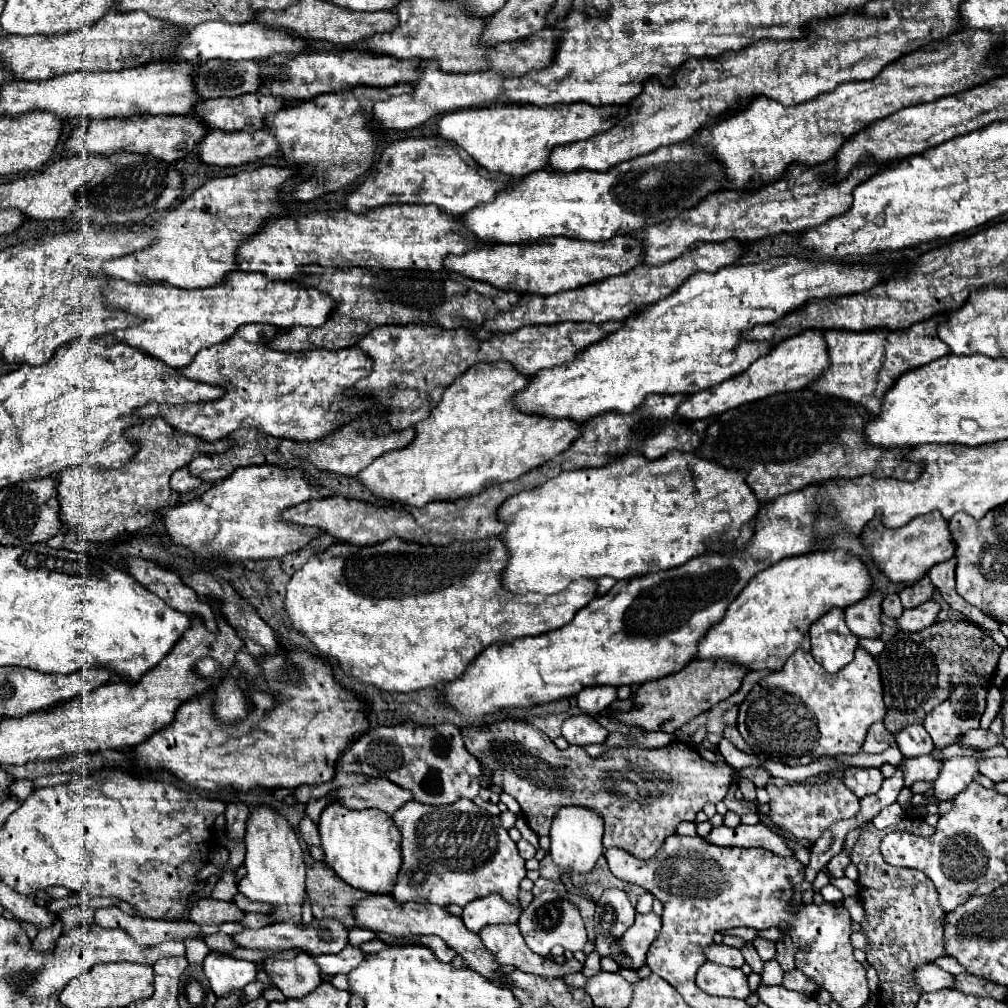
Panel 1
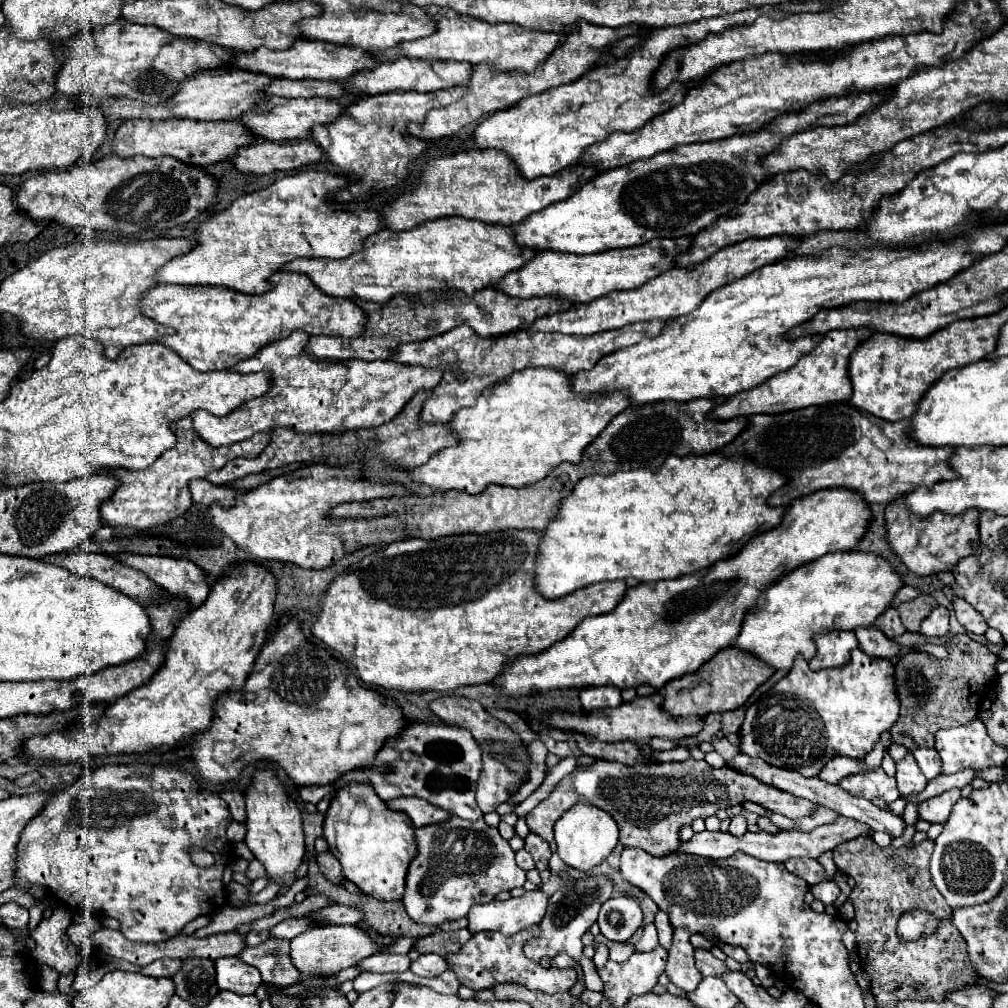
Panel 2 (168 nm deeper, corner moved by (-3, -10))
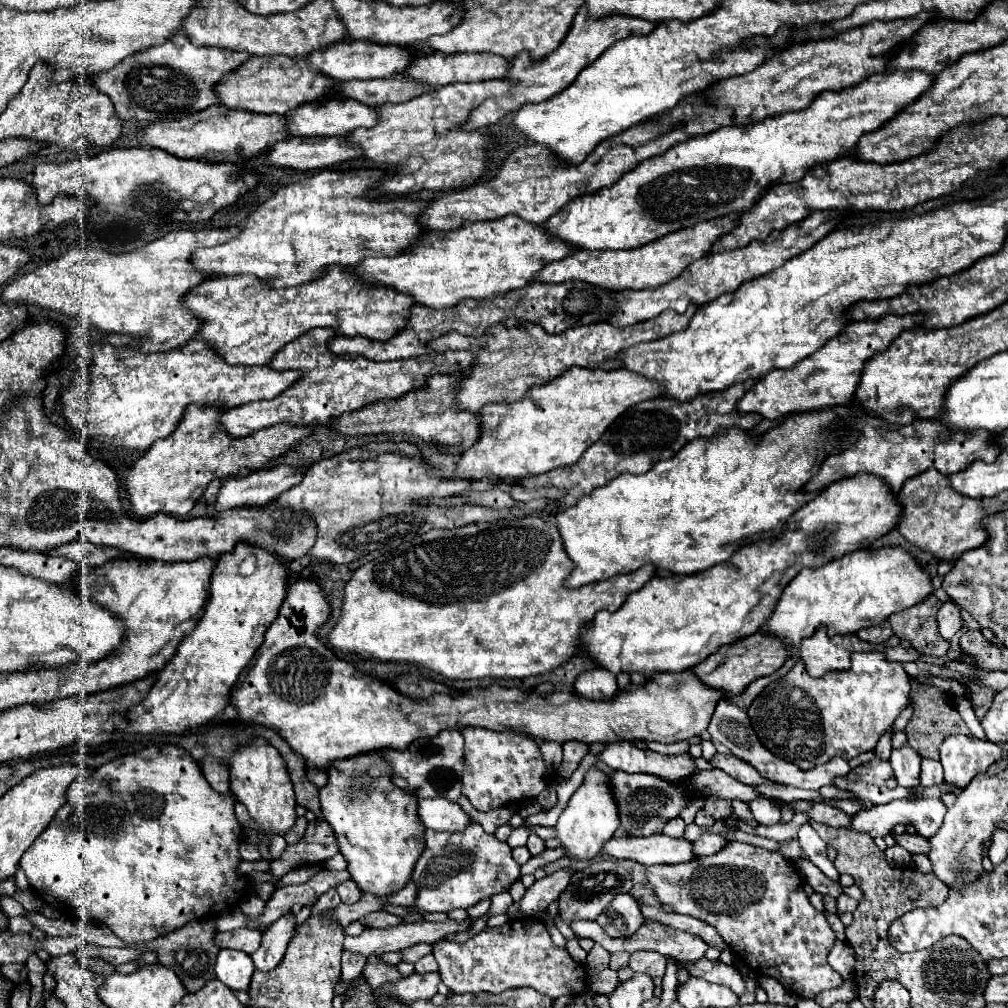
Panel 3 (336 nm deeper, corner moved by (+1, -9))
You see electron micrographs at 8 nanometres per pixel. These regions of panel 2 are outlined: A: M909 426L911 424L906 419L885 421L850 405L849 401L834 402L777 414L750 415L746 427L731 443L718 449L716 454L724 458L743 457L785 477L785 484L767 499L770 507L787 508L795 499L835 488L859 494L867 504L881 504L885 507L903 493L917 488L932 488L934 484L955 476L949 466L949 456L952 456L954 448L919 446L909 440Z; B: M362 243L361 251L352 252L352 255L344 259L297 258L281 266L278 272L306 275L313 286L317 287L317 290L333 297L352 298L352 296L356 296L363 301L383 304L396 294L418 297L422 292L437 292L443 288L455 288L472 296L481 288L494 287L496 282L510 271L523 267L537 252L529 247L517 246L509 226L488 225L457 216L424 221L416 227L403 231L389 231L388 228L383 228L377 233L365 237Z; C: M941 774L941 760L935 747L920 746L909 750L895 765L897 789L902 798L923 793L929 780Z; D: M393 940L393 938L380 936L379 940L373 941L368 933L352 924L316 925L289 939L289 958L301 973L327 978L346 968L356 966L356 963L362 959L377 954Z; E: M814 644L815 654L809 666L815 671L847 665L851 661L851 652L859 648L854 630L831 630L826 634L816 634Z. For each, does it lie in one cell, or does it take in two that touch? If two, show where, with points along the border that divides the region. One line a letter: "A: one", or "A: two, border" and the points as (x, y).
A: one
B: one
C: two, border (909, 752), (919, 766), (919, 769), (929, 779)
D: one
E: one

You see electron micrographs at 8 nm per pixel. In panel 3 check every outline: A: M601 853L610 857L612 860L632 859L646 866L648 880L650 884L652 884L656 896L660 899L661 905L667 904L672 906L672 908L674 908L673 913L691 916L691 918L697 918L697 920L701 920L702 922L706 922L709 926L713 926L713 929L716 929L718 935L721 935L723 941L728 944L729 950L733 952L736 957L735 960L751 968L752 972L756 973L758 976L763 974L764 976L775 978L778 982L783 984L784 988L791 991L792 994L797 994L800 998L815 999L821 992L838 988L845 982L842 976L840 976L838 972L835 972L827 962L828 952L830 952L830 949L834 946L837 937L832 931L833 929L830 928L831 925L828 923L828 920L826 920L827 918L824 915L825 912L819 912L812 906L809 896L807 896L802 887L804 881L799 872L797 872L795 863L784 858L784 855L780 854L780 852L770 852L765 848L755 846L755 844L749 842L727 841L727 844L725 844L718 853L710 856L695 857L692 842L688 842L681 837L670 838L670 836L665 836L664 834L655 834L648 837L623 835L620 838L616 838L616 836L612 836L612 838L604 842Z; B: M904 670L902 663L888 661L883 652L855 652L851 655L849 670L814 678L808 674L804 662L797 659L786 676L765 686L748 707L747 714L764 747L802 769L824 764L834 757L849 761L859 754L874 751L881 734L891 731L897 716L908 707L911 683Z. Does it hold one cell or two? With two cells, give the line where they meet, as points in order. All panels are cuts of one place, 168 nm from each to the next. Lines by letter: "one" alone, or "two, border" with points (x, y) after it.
A: two, border (695, 857), (679, 863), (660, 863), (646, 867)
B: one

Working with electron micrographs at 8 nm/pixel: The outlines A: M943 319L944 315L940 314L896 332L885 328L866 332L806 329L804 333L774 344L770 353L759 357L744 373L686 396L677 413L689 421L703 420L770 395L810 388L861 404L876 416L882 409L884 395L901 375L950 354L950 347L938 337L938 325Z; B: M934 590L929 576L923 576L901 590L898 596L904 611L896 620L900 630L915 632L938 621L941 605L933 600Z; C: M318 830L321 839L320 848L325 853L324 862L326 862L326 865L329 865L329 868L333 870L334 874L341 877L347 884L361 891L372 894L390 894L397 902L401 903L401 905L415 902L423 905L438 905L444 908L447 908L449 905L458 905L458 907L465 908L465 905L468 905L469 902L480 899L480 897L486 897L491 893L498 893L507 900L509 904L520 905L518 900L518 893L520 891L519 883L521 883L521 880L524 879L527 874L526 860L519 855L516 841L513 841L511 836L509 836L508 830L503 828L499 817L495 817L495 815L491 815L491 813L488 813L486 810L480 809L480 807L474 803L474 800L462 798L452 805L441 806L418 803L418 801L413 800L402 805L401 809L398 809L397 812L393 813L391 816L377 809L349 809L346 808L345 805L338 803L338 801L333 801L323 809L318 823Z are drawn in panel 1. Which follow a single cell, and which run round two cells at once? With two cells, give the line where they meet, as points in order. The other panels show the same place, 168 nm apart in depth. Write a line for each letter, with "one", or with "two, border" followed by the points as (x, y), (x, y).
A: two, border (824, 330), (823, 336), (828, 352), (829, 364), (809, 385), (810, 387)
B: two, border (932, 600), (925, 600), (917, 606), (904, 609)
C: two, border (390, 816), (401, 836), (399, 842), (401, 864), (391, 893)

